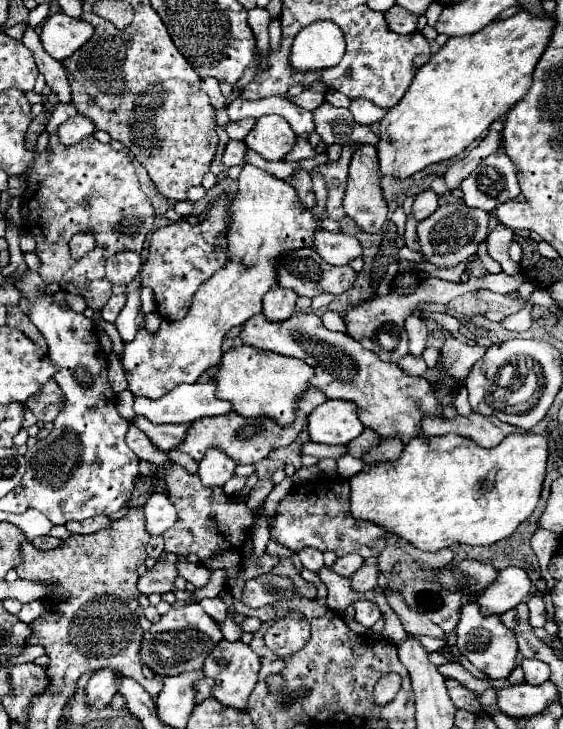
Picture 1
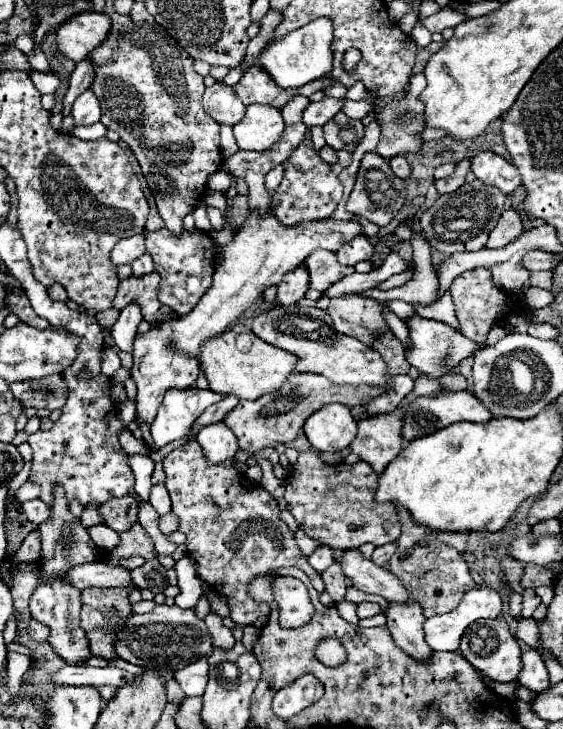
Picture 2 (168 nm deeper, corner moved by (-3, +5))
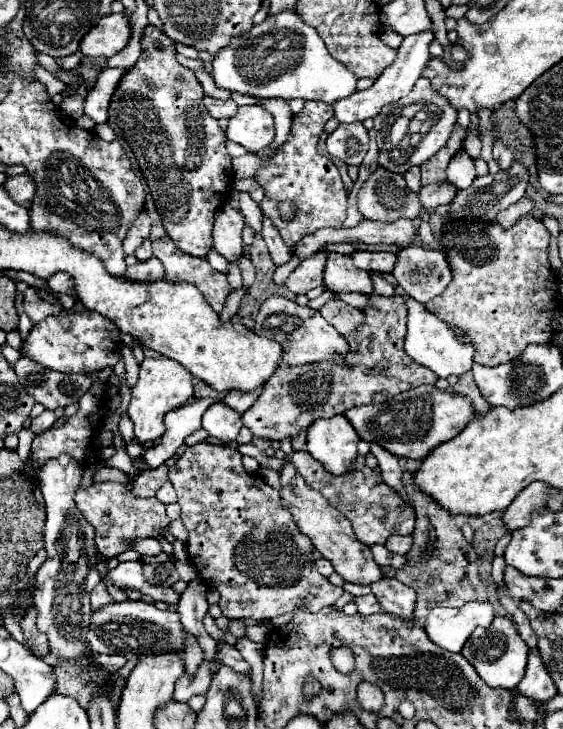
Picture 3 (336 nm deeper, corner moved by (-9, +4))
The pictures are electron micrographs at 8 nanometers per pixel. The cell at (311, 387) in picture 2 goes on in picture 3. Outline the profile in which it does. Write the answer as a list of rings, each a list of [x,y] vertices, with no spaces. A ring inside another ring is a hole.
[[[370,294],[370,304],[364,308],[364,312],[366,312],[366,322],[354,334],[346,336],[346,340],[350,342],[350,348],[352,348],[352,354],[348,354],[346,362],[352,368],[344,368],[344,366],[338,366],[332,362],[316,362],[316,364],[306,364],[306,366],[284,366],[282,364],[276,370],[276,374],[268,380],[268,384],[264,386],[262,394],[252,404],[252,408],[248,408],[242,414],[244,426],[256,438],[268,438],[268,440],[292,438],[292,436],[300,434],[302,430],[306,430],[318,418],[332,418],[336,414],[344,414],[344,410],[348,410],[352,406],[380,404],[380,402],[386,402],[388,398],[392,398],[400,392],[412,390],[420,384],[434,384],[436,382],[436,374],[432,370],[412,362],[412,358],[408,358],[404,352],[406,306],[400,296],[384,298],[378,294]]]

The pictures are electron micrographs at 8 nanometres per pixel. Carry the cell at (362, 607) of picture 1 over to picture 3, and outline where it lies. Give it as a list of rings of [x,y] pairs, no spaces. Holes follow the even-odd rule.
[[[374,594],[360,596],[360,598],[356,598],[354,602],[356,602],[356,606],[358,606],[358,612],[364,614],[364,616],[368,616],[368,614],[376,614],[376,612],[382,610],[382,606],[380,606],[380,602],[376,602],[376,596],[374,596]]]

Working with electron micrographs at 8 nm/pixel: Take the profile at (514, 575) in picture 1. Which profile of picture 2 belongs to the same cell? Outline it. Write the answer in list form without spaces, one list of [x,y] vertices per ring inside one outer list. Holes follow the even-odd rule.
[[[482,585],[464,593],[460,605],[448,613],[432,615],[424,621],[426,643],[434,651],[458,651],[460,637],[476,619],[494,619],[502,611],[500,595]]]

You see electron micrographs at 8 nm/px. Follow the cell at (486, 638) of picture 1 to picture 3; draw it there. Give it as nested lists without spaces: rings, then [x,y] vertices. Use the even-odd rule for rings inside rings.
[[[496,616],[492,620],[490,628],[476,628],[472,632],[472,636],[468,638],[468,642],[464,644],[462,656],[476,668],[478,676],[484,682],[488,682],[488,686],[512,690],[514,686],[518,686],[518,682],[524,676],[528,646],[520,638],[520,634],[518,634],[518,630],[516,630],[516,626],[514,626],[514,622],[510,618]]]

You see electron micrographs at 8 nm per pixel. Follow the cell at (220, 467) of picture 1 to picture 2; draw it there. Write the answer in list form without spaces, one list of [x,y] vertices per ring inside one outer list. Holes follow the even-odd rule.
[[[224,421],[212,423],[212,425],[204,425],[198,435],[196,441],[204,447],[206,459],[216,465],[222,463],[226,459],[234,459],[234,453],[238,449],[238,439],[234,437],[234,433],[230,433],[230,429],[226,427]]]

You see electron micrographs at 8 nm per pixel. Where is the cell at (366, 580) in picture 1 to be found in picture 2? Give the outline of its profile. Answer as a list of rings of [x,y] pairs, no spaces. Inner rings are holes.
[[[396,543],[380,545],[380,547],[376,547],[376,551],[374,551],[374,555],[372,555],[372,561],[374,561],[376,565],[384,565],[384,563],[388,563],[388,559],[394,555],[394,551],[396,551]]]

